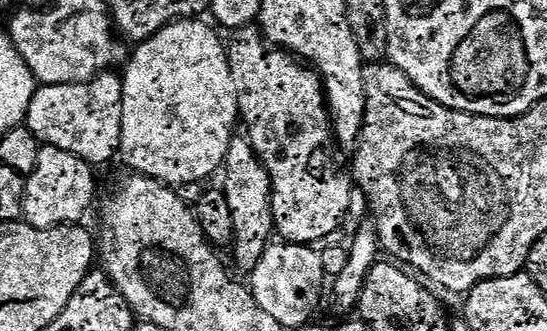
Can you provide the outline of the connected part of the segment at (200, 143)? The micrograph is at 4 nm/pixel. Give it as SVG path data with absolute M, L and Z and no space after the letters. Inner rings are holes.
M203 18L180 19L168 27L162 28L157 35L151 35L131 52L126 66L122 71L124 84L124 100L122 101L122 131L119 154L133 168L133 172L139 173L149 179L159 179L165 185L177 185L176 183L200 183L208 179L212 174L219 172L224 166L224 158L230 149L230 141L234 137L232 131L238 127L240 119L240 106L238 105L238 93L234 89L234 77L230 77L230 65L225 40L216 36L215 26L207 27Z

